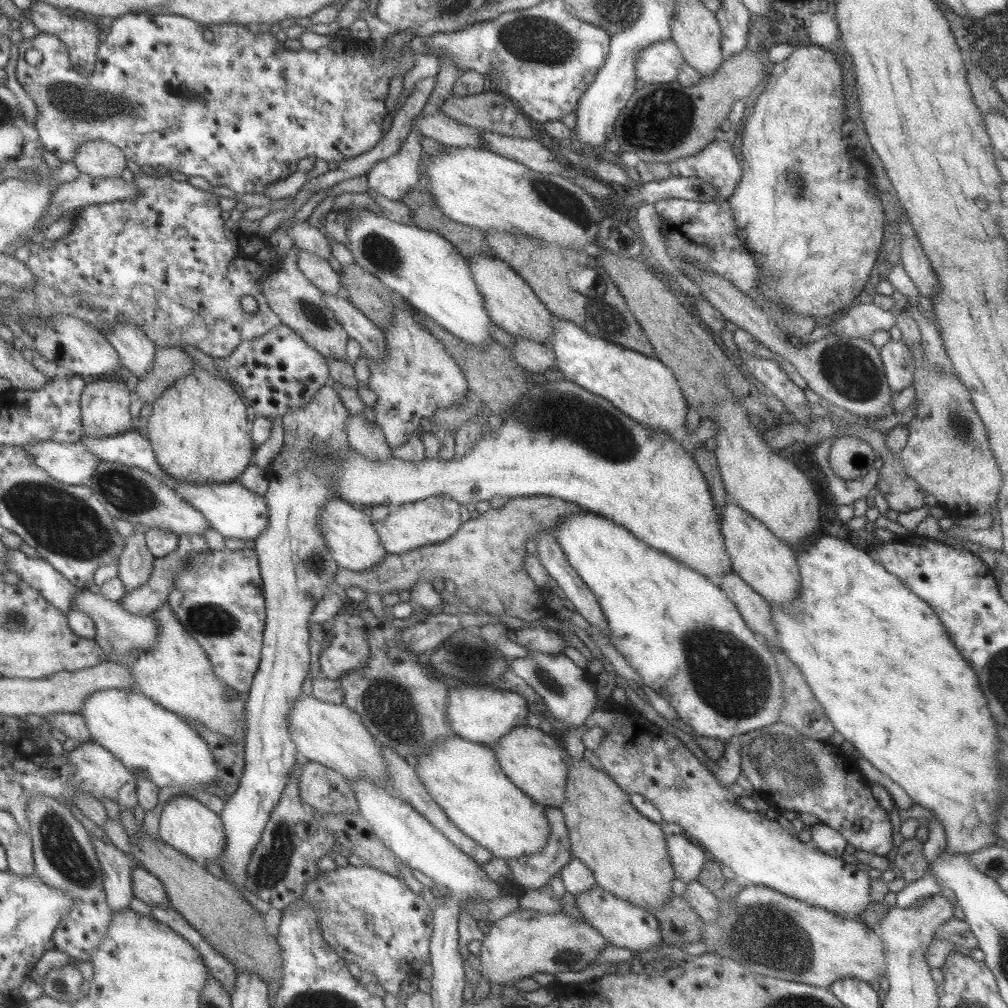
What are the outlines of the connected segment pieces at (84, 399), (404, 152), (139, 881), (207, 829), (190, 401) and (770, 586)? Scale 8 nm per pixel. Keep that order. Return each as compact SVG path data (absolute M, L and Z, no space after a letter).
M116 378L95 379L85 384L80 393L80 424L81 433L88 438L103 438L133 429L133 417L129 415L129 402L133 394L125 384Z
M412 121L410 129L403 142L399 145L397 152L390 157L376 162L366 172L368 190L378 192L389 200L401 201L412 188L417 186L420 166L419 156L421 156L422 151L421 144L419 143L421 136L422 134L418 131L417 125Z
M134 867L131 870L131 882L133 896L147 904L157 908L170 907L165 889L161 881L143 868Z
M179 795L165 802L158 820L158 835L165 844L185 854L191 861L204 862L216 860L222 854L226 843L223 825L221 817L201 802Z
M195 364L187 376L175 380L152 405L151 415L146 418L147 439L159 468L181 484L209 484L235 481L254 456L255 446L250 439L251 425L245 417L245 403L239 399L230 382L213 376Z
M727 498L726 505L721 508L719 530L732 570L768 604L791 604L800 589L796 550L773 536L767 527L730 500Z

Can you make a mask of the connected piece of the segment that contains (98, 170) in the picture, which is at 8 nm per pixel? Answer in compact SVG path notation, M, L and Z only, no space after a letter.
M87 140L72 158L80 173L91 178L117 178L126 167L126 158L116 146L103 140Z

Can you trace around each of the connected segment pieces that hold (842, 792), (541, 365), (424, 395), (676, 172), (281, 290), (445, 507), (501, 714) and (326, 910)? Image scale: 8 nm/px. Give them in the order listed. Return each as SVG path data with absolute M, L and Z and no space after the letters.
M779 722L737 735L724 742L725 746L727 744L737 746L737 753L741 759L739 766L741 773L751 783L753 793L759 794L772 811L782 814L784 810L794 809L797 813L811 813L825 826L840 832L855 850L863 850L878 856L885 856L891 850L892 831L888 814L875 802L869 782L859 774L856 760L849 756L844 748L837 748L828 741L807 738L795 728Z
M518 336L513 337L515 343L509 350L517 364L526 371L543 373L556 366L554 354L549 346L531 340L523 340Z
M393 309L391 323L381 330L386 338L386 350L378 360L367 358L370 369L367 387L377 395L376 403L371 408L375 414L374 423L381 429L390 448L397 448L405 444L421 418L430 417L437 409L450 409L450 406L458 405L468 394L468 385L462 368L447 354L444 346L425 326L415 323L407 311Z
M713 139L697 154L667 162L671 177L695 177L716 190L716 200L726 201L742 177L742 169L733 155L731 143Z
M289 250L287 261L281 263L277 270L259 279L261 292L266 298L270 310L279 318L280 324L287 326L296 332L307 346L315 349L321 356L338 358L347 361L345 355L345 342L347 334L336 322L331 310L324 305L324 296L321 292L307 281L307 278L298 270L296 265L297 250Z
M444 494L403 503L399 510L391 512L385 519L378 522L370 520L370 523L379 535L383 548L391 554L401 554L423 545L441 542L455 534L462 524L459 520L459 503Z
M473 685L475 688L459 688L448 692L448 703L446 706L447 726L451 732L459 738L468 742L491 747L509 733L511 728L523 725L528 715L530 706L525 702L523 696L514 690L507 690L505 686L495 689L490 687L481 688L485 685Z
M350 865L343 868L335 866L333 870L321 872L307 882L298 900L316 910L318 929L323 940L345 962L354 962L361 970L374 974L387 994L396 997L401 982L407 977L416 977L420 968L429 962L432 910L421 895L413 893L399 877L366 865L359 868Z

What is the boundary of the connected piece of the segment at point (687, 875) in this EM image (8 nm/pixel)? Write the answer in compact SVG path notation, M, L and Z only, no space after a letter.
M683 833L667 834L666 847L673 874L681 882L698 880L699 873L709 858L701 846L695 846L683 837Z

